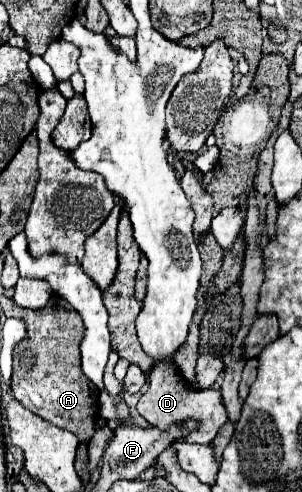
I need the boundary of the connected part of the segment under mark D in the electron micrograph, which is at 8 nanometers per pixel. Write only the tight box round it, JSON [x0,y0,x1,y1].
[139,358,227,444]

